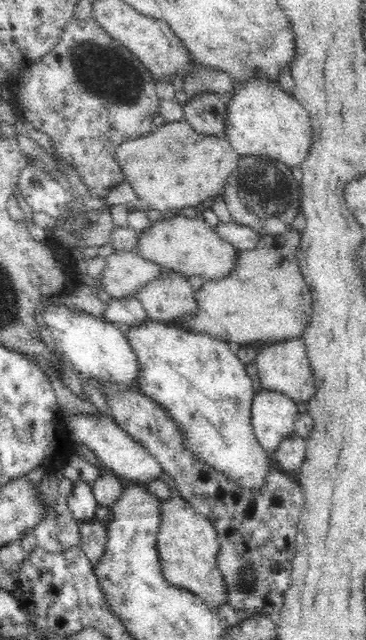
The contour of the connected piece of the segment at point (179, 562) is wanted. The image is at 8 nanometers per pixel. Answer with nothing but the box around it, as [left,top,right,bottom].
[158,492,231,612]

